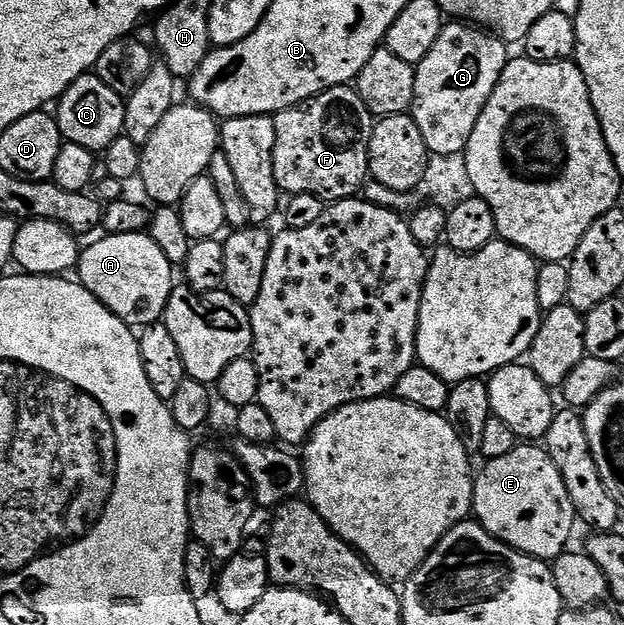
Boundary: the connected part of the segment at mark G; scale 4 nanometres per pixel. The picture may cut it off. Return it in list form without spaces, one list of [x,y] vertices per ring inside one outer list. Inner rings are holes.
[[[450,22],[443,27],[440,38],[436,38],[436,46],[428,50],[428,58],[424,58],[416,66],[416,94],[412,115],[416,126],[420,126],[420,135],[433,155],[463,154],[468,146],[468,138],[472,138],[472,130],[476,130],[476,122],[496,86],[500,82],[500,74],[506,69],[508,55],[507,45],[497,36],[486,30],[479,30],[466,22]]]

